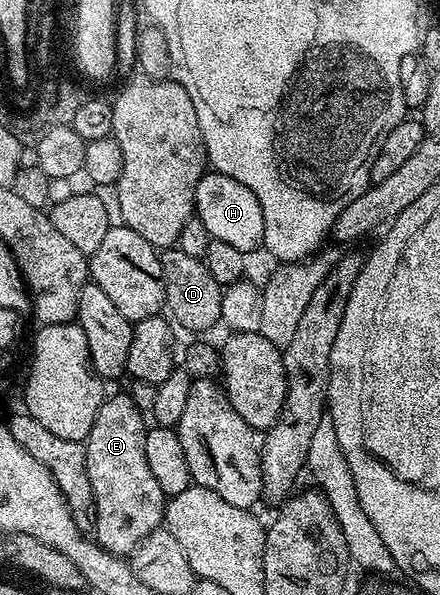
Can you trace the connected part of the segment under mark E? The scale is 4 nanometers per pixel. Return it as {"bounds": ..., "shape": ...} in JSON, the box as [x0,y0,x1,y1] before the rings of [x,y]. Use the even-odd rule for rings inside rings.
{"bounds":[85,395,165,555],"shape":[[[110,395],[104,397],[85,443],[89,484],[93,484],[95,497],[93,537],[110,554],[130,555],[141,539],[165,522],[165,495],[145,461],[148,429],[138,404],[129,395]]]}

